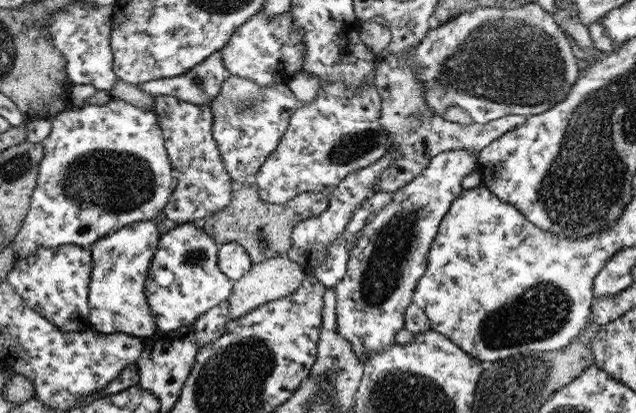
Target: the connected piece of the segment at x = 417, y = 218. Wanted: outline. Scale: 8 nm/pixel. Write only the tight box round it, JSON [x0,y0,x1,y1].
[333,150,477,366]

